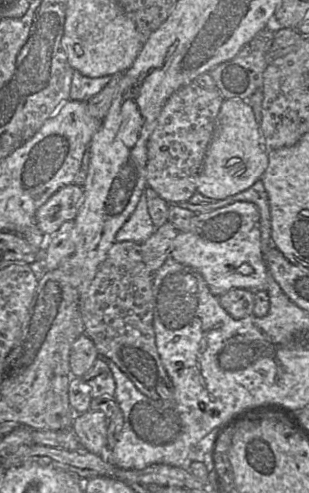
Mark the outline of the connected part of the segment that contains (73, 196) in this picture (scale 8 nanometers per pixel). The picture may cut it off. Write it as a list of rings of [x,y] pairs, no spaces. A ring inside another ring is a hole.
[[[74,183],[56,191],[36,211],[39,229],[45,235],[54,235],[63,223],[74,220],[84,197],[83,188]]]

